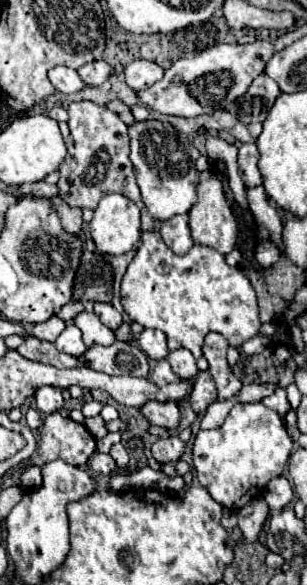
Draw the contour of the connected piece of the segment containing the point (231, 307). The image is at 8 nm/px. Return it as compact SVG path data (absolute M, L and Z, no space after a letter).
M158 229L142 233L142 245L128 265L120 295L132 321L164 331L170 351L184 347L196 359L202 357L200 349L210 331L222 333L232 347L240 347L258 335L262 325L256 315L256 291L240 269L230 267L222 253L206 245L194 245L190 253L180 257L164 245Z

